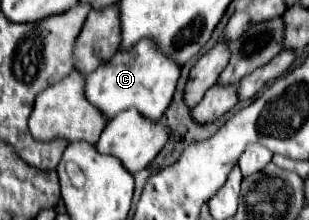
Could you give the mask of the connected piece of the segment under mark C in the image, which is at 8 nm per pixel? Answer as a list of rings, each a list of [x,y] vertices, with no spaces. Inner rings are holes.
[[[143,39],[125,53],[117,53],[103,67],[95,69],[85,77],[85,97],[93,103],[105,119],[115,117],[119,111],[135,107],[141,115],[147,115],[151,121],[159,121],[163,111],[169,107],[175,85],[179,79],[179,65],[159,53],[153,41]]]

